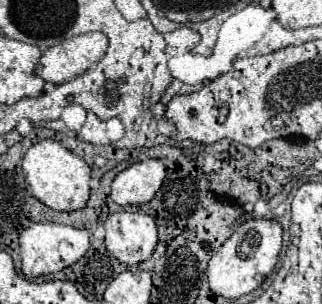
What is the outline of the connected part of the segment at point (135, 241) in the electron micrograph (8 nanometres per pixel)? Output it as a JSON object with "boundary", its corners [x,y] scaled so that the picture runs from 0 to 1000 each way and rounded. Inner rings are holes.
{"boundary":[[[373,694],[348,701],[329,747],[329,819],[385,872],[410,878],[453,852],[484,819],[491,760],[484,734],[460,701]]]}

